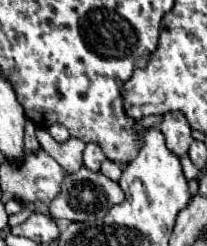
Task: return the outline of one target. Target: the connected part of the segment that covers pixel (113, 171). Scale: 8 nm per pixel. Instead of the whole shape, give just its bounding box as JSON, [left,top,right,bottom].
[100,158,122,182]

